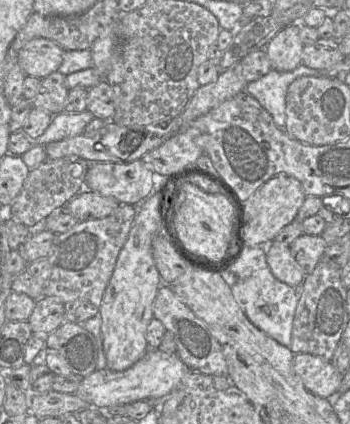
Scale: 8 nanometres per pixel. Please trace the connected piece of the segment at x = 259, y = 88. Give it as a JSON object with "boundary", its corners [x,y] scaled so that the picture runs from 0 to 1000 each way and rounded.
{"boundary":[[[866,149],[831,170],[797,170],[774,163],[743,186],[711,193],[700,215],[760,257],[791,297],[814,300],[817,217],[826,200],[860,179],[934,179],[934,165],[889,163]]]}

